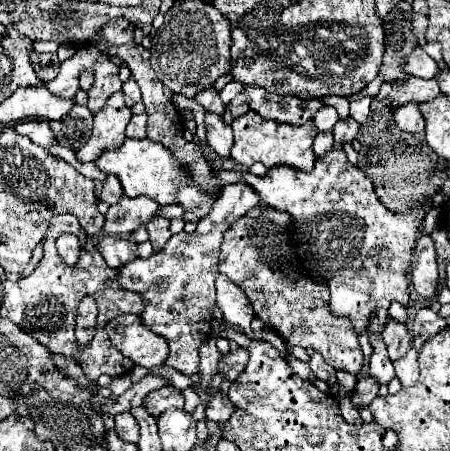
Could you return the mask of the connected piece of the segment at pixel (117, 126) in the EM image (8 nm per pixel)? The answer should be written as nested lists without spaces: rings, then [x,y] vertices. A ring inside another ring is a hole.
[[[113,93],[107,103],[95,113],[93,133],[77,151],[79,161],[95,161],[101,151],[117,149],[125,141],[125,127],[131,119],[131,109],[123,101],[123,93]]]

